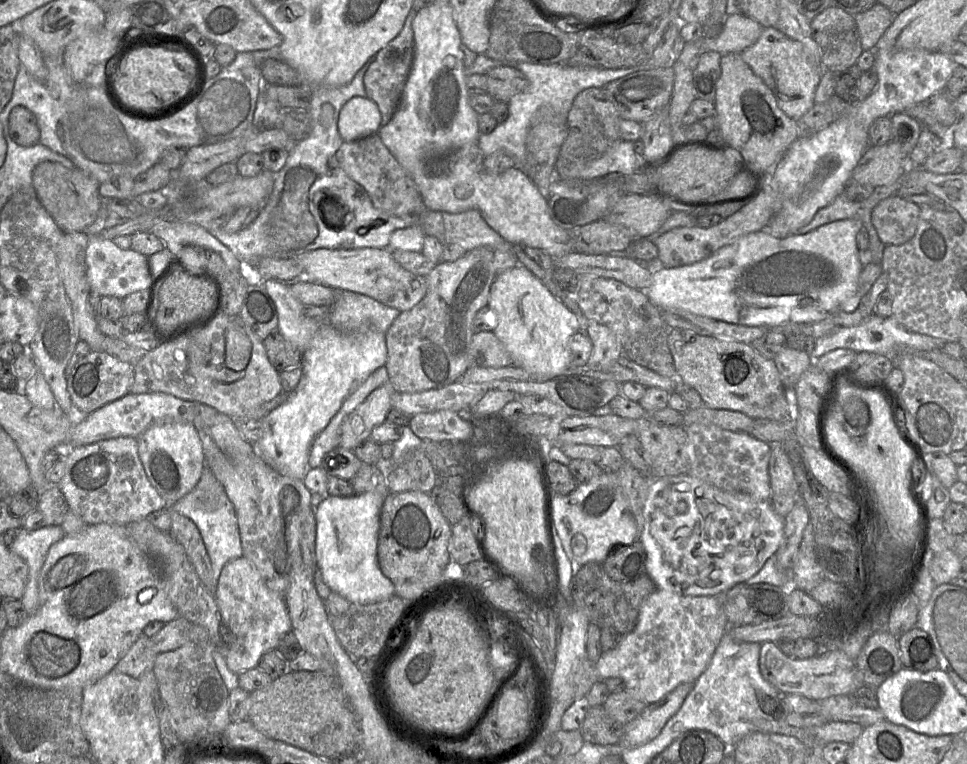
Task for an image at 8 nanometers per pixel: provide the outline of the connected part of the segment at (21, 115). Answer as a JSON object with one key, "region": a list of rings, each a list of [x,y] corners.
{"region":[[[15,106],[9,115],[9,135],[23,147],[38,144],[40,129],[36,116],[24,106]]]}

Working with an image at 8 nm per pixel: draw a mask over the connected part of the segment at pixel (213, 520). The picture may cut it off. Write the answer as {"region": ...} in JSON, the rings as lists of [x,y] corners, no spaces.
{"region":[[[229,500],[214,511],[197,509],[177,513],[190,519],[199,530],[217,585],[223,567],[243,555],[236,510]]]}

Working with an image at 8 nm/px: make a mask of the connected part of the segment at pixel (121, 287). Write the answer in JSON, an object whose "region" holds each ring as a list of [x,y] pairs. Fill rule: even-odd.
{"region":[[[91,236],[86,249],[87,279],[91,292],[100,296],[124,299],[130,294],[147,289],[152,282],[148,257],[133,249],[121,249],[111,239]]]}

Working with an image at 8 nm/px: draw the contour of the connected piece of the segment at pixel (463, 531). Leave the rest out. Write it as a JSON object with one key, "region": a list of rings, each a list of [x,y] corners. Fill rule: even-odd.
{"region":[[[464,512],[465,516],[451,527],[451,539],[448,553],[452,562],[466,566],[473,561],[480,560],[477,548],[478,513]]]}

